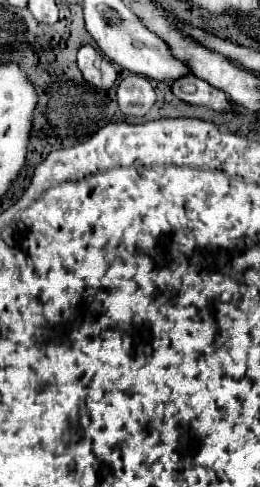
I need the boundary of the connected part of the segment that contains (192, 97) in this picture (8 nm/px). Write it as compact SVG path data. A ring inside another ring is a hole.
M191 73L171 81L171 91L183 103L201 105L201 107L207 107L217 113L235 113L229 97L223 91L211 87L209 83L201 81L199 77L195 77Z

